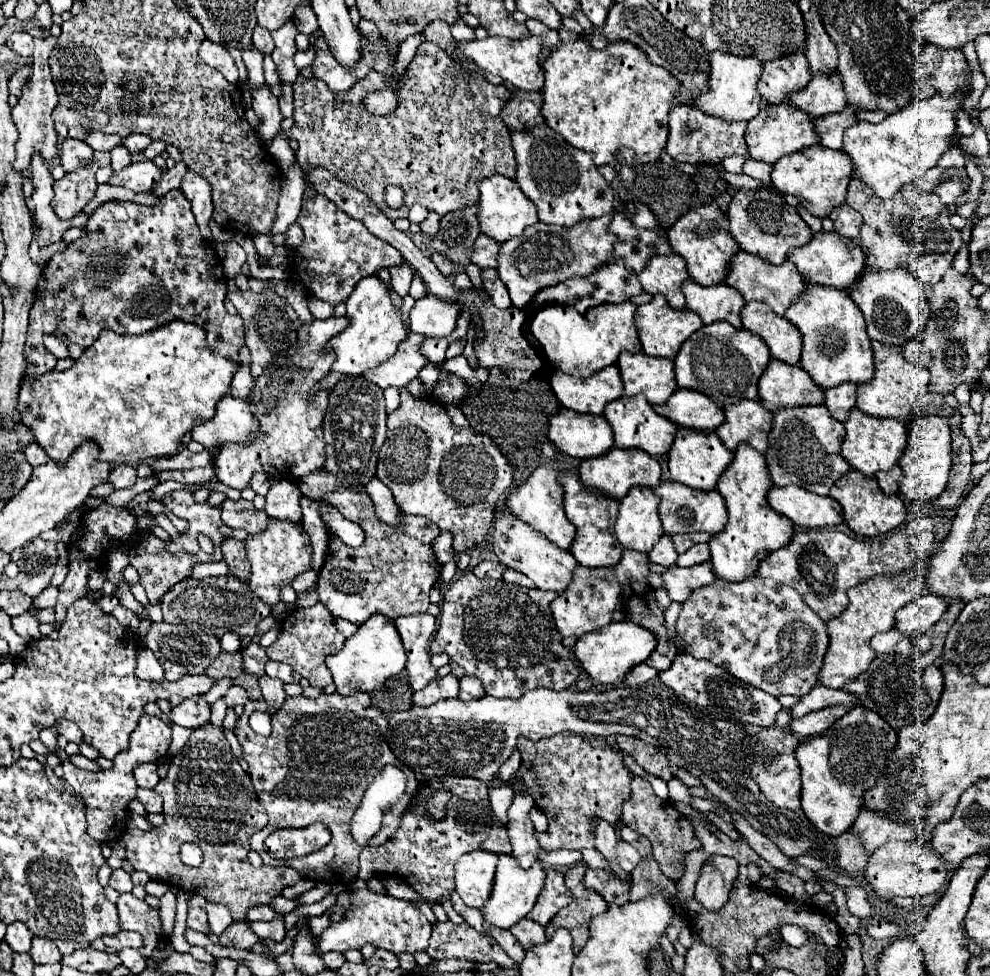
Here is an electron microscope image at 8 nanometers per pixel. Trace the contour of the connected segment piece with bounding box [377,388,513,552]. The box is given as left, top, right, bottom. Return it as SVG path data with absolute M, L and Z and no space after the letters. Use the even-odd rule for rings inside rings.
M399 388L401 406L387 418L387 440L381 446L377 462L377 478L387 484L403 514L425 516L441 530L453 534L453 550L467 552L471 546L485 540L489 534L493 512L499 498L513 484L513 468L507 464L491 438L475 434L471 428L461 428L451 422L441 402L435 398L415 398L407 388Z

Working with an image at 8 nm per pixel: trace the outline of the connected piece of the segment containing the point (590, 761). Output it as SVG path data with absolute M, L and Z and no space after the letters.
M569 732L539 742L519 736L517 750L523 756L517 780L525 782L525 792L533 796L535 804L549 820L547 832L539 838L543 850L593 848L595 836L587 824L589 818L599 816L609 824L615 824L621 818L621 806L631 796L629 784L633 774L623 766L617 752L593 748L581 736L569 736Z

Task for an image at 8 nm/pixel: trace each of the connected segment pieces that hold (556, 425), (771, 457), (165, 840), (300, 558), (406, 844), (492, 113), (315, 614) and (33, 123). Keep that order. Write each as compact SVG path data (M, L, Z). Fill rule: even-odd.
M561 408L549 420L549 440L573 458L597 458L613 448L613 432L603 416Z
M789 406L773 412L773 428L769 432L769 448L765 452L769 472L777 486L801 486L815 494L829 494L831 486L849 472L849 462L841 458L841 440L845 428L831 412L821 406Z
M211 724L197 728L193 736L189 738L189 742L183 746L181 754L177 754L171 760L167 778L161 780L155 786L155 790L163 796L163 802L165 802L165 812L163 812L165 824L159 828L153 828L151 832L129 828L123 836L131 866L135 870L147 872L151 880L163 880L183 890L187 888L195 894L201 894L207 902L213 902L213 904L225 904L235 922L247 922L247 910L261 904L271 904L285 886L293 886L301 880L301 874L295 868L281 868L281 866L253 868L251 864L247 864L249 838L265 826L265 810L257 800L249 774L241 768L241 764L237 762L237 756L233 756L221 728L215 728ZM185 842L193 842L203 850L201 866L193 868L181 862L179 848Z
M269 518L269 526L265 528L265 532L247 536L245 548L247 548L247 560L251 562L249 588L257 598L265 600L265 604L269 606L281 602L281 588L289 586L295 576L313 570L311 568L313 548L309 534L303 530L303 524L289 524L289 520Z
M447 776L441 780L427 780L429 788L445 788L451 790L453 796L447 804L447 814L445 820L439 824L429 824L423 820L425 812L419 812L419 802L411 802L405 818L397 830L397 836L387 840L383 846L365 846L359 860L361 860L361 870L359 878L369 880L371 876L399 876L401 880L407 880L407 884L425 896L431 902L439 902L441 898L451 896L453 888L453 872L455 872L455 862L459 856L465 852L473 850L489 850L495 854L505 854L511 852L509 836L507 836L507 826L503 826L491 806L489 806L489 796L487 796L487 784L481 784L481 780L473 780L467 776Z
M423 42L423 44L417 48L417 54L415 54L413 62L409 64L407 72L403 74L401 92L397 92L397 108L395 108L389 116L373 116L371 112L365 112L365 102L363 102L365 96L367 96L369 92L381 90L381 88L385 86L385 82L387 82L387 76L385 76L385 74L379 74L379 72L371 70L363 80L359 80L359 82L357 82L353 88L349 88L347 92L333 92L325 82L317 80L317 78L305 78L305 76L299 74L297 82L293 82L293 104L295 104L293 120L295 120L295 126L291 128L291 132L293 132L293 138L299 142L299 150L297 150L295 154L297 154L297 162L299 162L299 166L303 168L303 172L311 172L313 168L325 168L325 170L333 172L339 180L345 180L345 184L349 184L349 186L361 190L365 196L369 196L369 198L379 206L379 210L385 212L385 216L389 216L391 222L397 220L397 218L407 218L409 206L415 204L415 202L419 202L421 206L425 206L425 208L429 208L429 210L435 210L439 216L443 216L443 214L447 214L447 212L453 212L453 210L457 210L457 208L463 208L463 206L467 206L467 204L473 204L473 202L479 198L479 182L485 180L485 178L491 176L491 174L501 172L501 174L505 174L505 176L509 176L509 178L515 178L515 152L513 152L513 148L511 148L511 136L509 136L511 132L509 132L509 128L505 126L505 122L501 120L501 116L499 116L499 112L501 112L503 104L507 104L511 92L509 92L505 86L493 86L493 84L487 82L485 78L473 80L471 84L465 84L465 82L451 82L449 78L445 78L445 68L449 68L449 62L451 62L449 56L447 56L437 44L433 44L433 42ZM391 184L403 188L403 192L405 192L405 204L403 204L401 208L397 208L397 210L391 208L391 206L387 206L385 200L383 200L383 194L385 194L387 186L391 186Z
M319 602L311 608L297 608L283 620L279 638L267 648L267 656L271 660L291 664L303 678L311 682L311 686L323 688L331 684L331 672L325 666L325 658L333 652L339 652L343 648L343 642L345 638L333 626L331 612Z
M47 36L45 40L35 40L35 52L33 52L33 64L31 64L33 74L27 80L17 106L13 108L13 120L15 120L15 126L19 130L19 140L15 144L17 160L13 162L13 166L19 172L29 168L29 160L31 160L35 150L41 152L41 156L45 160L51 160L51 158L57 156L57 132L53 128L51 112L57 106L59 96L57 96L57 90L55 90L55 84L53 84L53 78L51 78L51 70L49 70L49 56L51 56L55 46L57 46L55 36Z

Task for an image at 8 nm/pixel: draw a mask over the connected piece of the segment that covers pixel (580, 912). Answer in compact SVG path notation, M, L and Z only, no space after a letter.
M575 864L565 872L565 884L573 892L573 902L563 908L547 926L547 932L551 934L555 928L563 926L571 932L575 952L581 950L581 946L587 942L589 936L589 920L597 914L603 914L607 910L607 902L597 892L585 888L583 876L587 872L585 864Z

